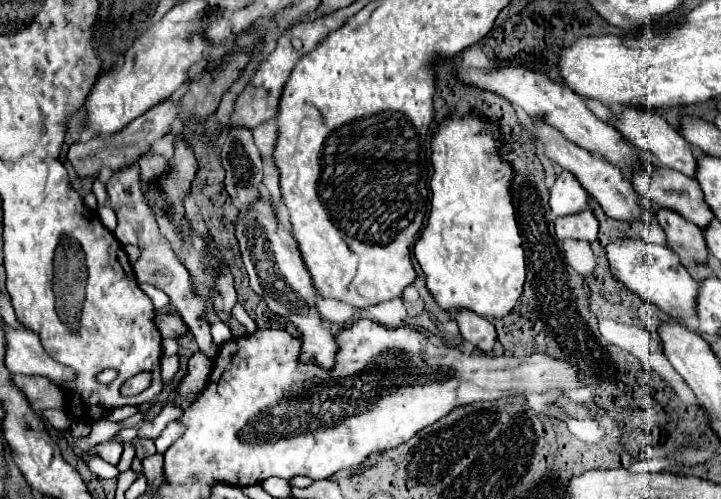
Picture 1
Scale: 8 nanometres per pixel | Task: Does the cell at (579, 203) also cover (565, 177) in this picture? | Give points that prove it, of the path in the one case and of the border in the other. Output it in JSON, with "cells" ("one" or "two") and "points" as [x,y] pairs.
{"cells":"one","points":[[574,190]]}

